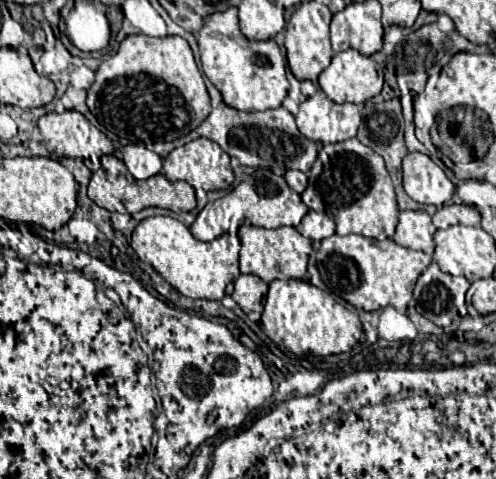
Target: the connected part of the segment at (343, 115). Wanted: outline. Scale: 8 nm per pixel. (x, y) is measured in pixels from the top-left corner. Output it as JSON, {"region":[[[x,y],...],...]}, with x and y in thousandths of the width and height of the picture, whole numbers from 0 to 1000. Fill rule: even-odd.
{"region":[[[639,188],[627,205],[603,217],[595,251],[603,276],[631,296],[692,296],[720,280],[728,234],[720,217],[667,213],[651,188]]]}

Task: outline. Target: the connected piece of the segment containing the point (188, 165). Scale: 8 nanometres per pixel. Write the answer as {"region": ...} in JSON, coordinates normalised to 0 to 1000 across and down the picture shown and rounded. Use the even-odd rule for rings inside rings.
{"region":[[[397,288],[373,305],[353,309],[337,330],[329,330],[329,363],[337,367],[337,376],[369,376],[369,380],[381,380],[393,397],[409,392],[413,401],[454,397],[470,380],[470,355],[462,347],[462,322],[450,317],[442,301],[433,301],[417,288]]]}

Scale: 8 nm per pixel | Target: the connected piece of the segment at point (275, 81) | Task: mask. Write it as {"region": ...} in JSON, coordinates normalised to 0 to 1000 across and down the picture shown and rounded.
{"region":[[[478,17],[417,33],[413,54],[401,63],[397,88],[405,104],[409,150],[438,180],[462,221],[494,234],[526,234],[567,221],[583,188],[583,171],[575,163],[575,121],[567,117],[554,84],[514,88],[486,71]]]}

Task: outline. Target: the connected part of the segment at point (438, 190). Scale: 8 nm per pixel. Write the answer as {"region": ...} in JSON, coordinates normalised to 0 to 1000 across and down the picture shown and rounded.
{"region":[[[825,317],[813,330],[813,392],[837,422],[873,430],[893,430],[917,401],[897,359],[849,317]]]}

